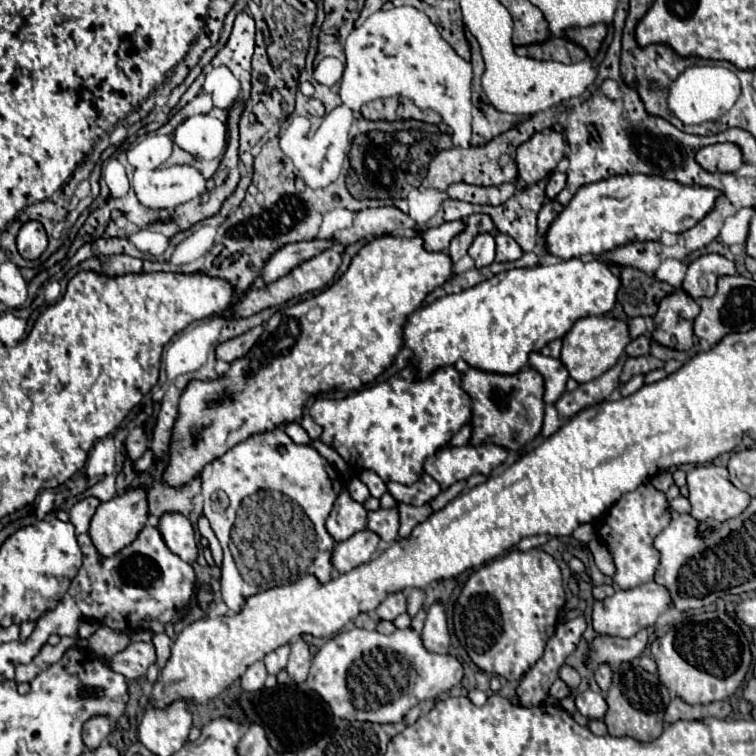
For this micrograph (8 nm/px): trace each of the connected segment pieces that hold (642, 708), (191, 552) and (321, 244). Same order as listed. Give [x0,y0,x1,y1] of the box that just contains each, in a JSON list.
[[604,662,670,742],[156,512,198,562],[262,240,332,284]]

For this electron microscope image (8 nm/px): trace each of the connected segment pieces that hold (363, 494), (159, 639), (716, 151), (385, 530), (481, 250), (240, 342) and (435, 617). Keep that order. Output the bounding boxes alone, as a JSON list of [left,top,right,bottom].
[[348,478,370,502],[152,632,172,668],[696,142,744,172],[366,508,398,542],[468,234,494,268],[216,326,264,362],[422,602,450,654]]

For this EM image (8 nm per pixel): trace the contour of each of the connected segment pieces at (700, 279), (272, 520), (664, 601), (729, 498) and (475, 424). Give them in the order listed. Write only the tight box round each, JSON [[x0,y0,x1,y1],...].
[[682,254,736,298],[202,428,344,612],[592,582,672,638],[688,464,750,522],[462,366,544,452]]

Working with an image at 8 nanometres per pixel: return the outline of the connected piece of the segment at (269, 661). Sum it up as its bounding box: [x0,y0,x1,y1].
[264,644,290,674]

